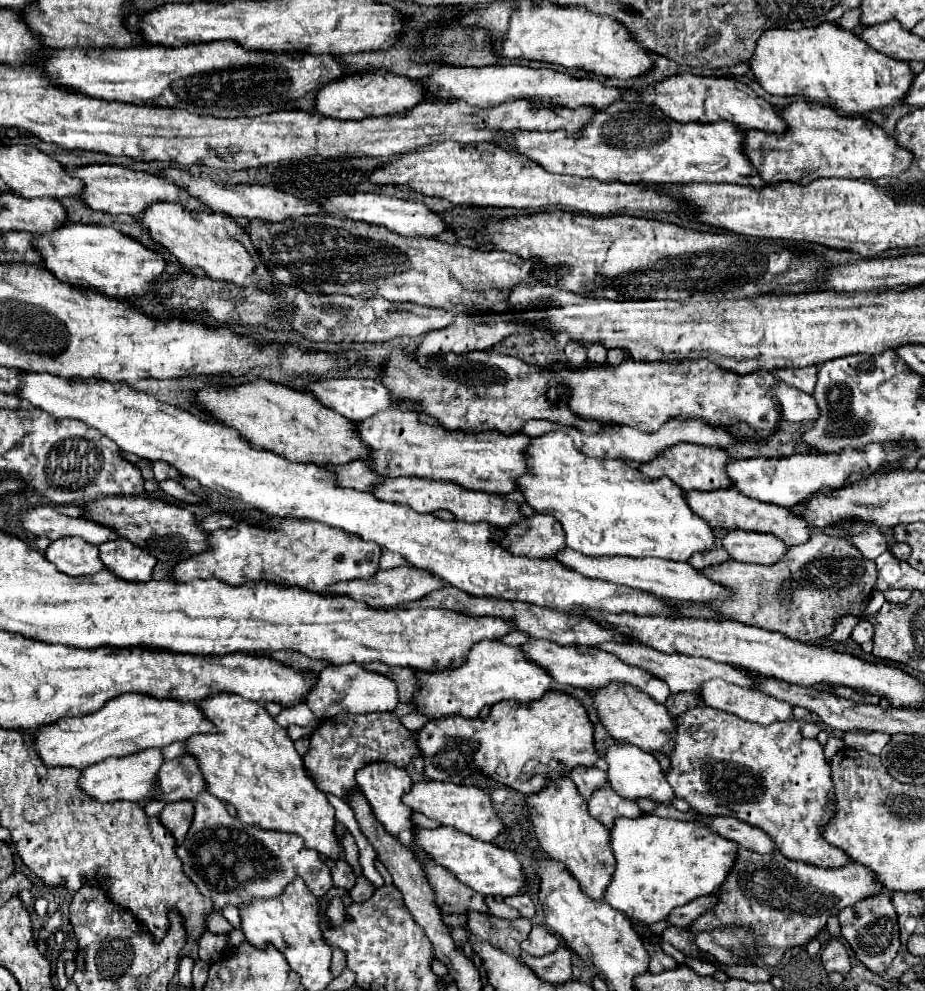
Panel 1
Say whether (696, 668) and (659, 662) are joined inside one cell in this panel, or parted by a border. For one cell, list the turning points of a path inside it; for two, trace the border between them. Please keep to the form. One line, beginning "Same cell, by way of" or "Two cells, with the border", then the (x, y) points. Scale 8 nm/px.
Same cell, by way of (678, 669)

